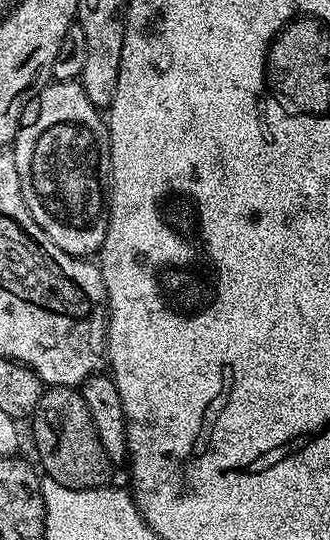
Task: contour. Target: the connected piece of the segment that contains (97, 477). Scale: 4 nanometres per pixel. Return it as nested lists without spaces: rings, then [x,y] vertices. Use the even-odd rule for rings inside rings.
[[[47,387],[41,401],[37,401],[37,409],[29,420],[29,426],[31,435],[35,438],[35,451],[39,454],[39,463],[47,470],[46,478],[57,481],[57,485],[65,485],[78,491],[105,487],[112,482],[113,464],[101,445],[101,437],[97,437],[97,429],[93,429],[93,417],[89,417],[89,405],[85,405],[82,390],[73,387]]]

